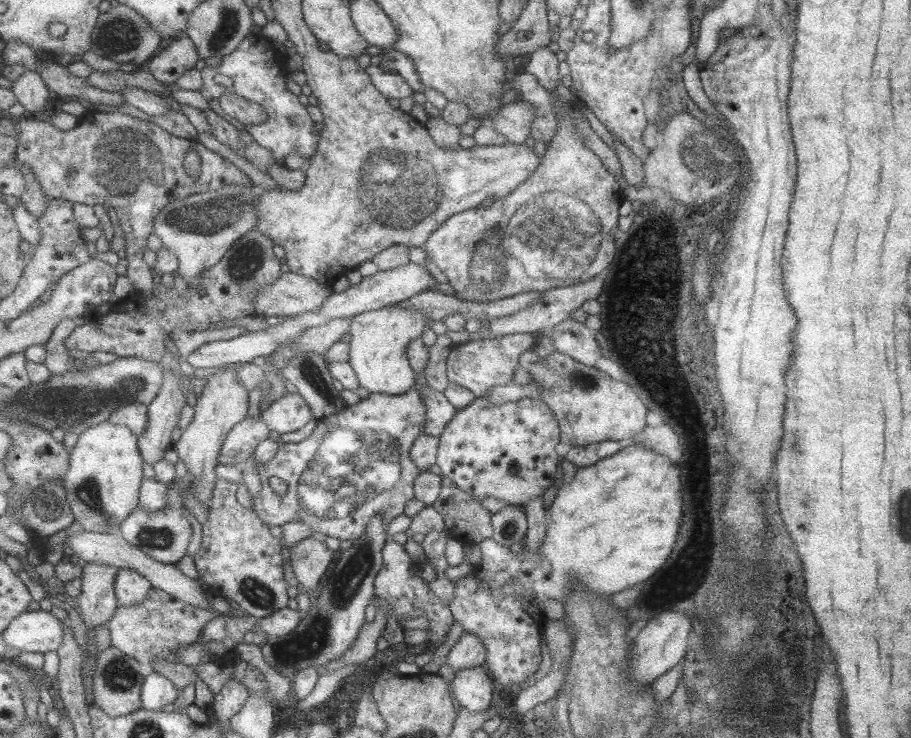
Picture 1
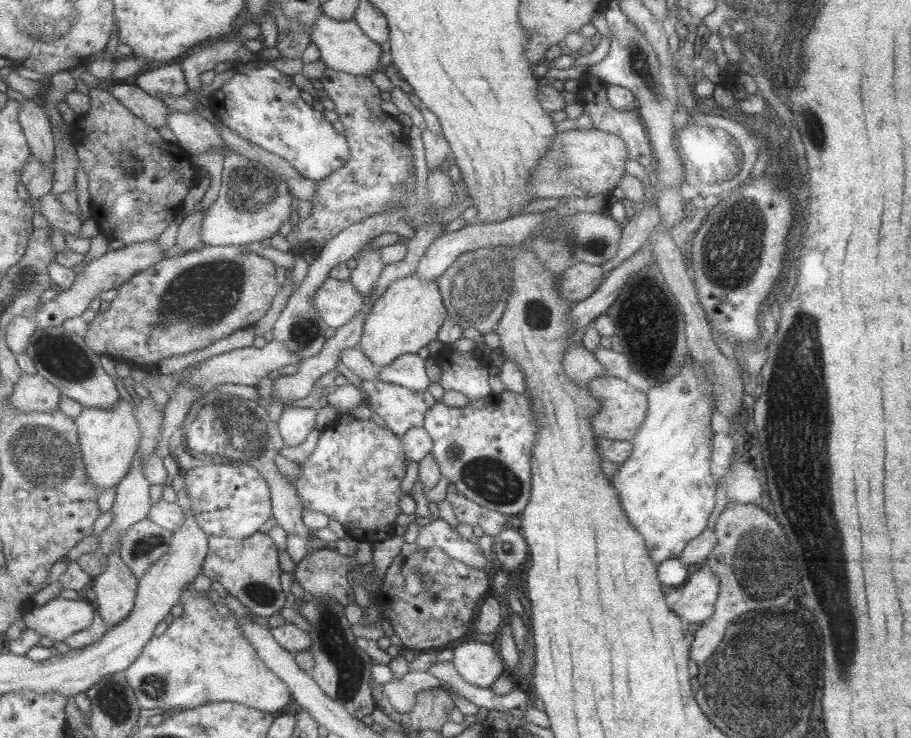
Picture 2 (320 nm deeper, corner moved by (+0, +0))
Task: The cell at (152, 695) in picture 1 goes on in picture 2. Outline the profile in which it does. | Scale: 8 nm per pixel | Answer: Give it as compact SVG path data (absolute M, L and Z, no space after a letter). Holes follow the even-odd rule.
M191 583L184 590L180 605L182 614L170 620L165 634L155 635L146 644L142 655L126 671L127 681L135 691L142 709L167 710L170 707L181 707L181 710L185 710L205 703L227 701L271 713L282 710L283 706L292 700L287 685L266 668L266 664L258 657L253 645L243 634L235 614L222 601L212 602L207 593L195 592Z

